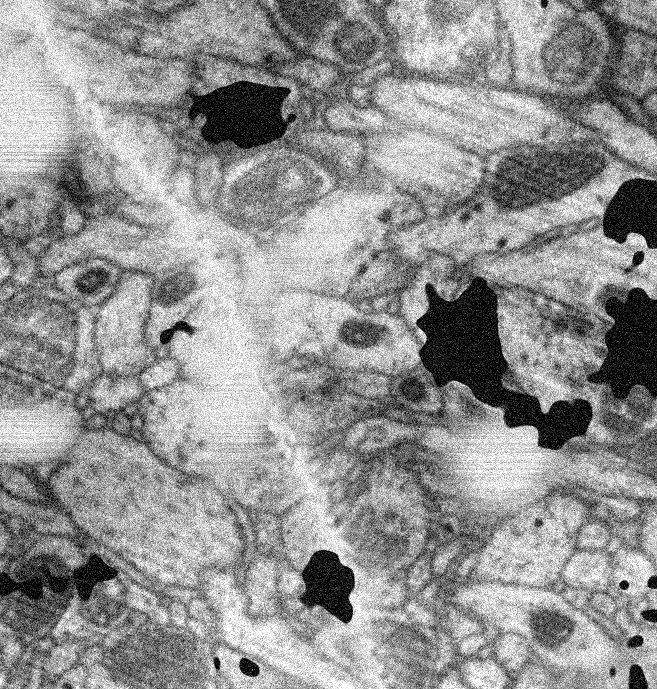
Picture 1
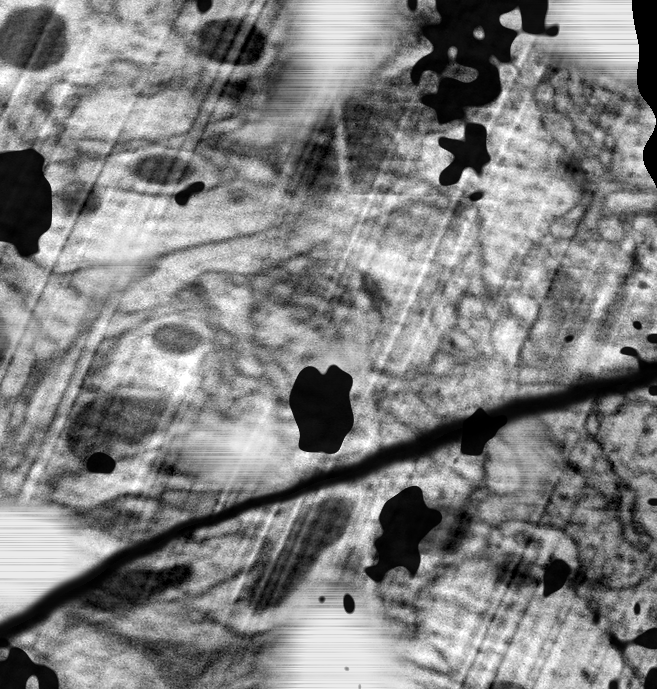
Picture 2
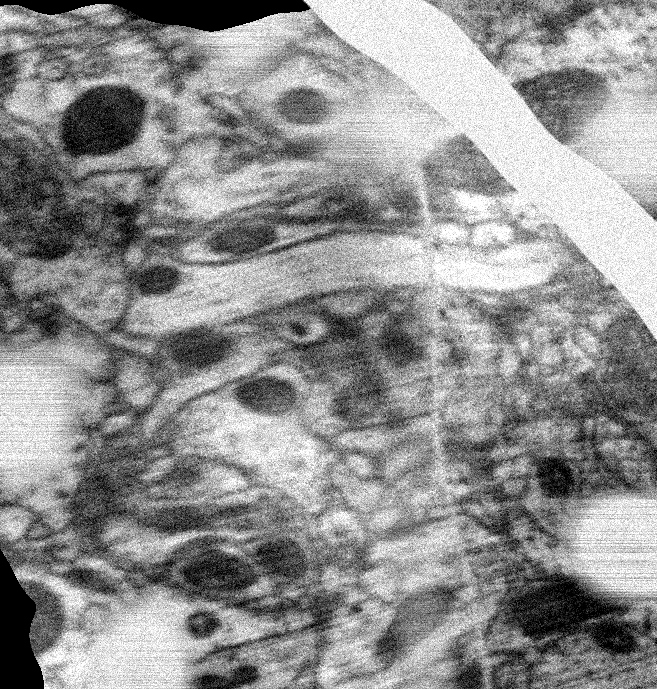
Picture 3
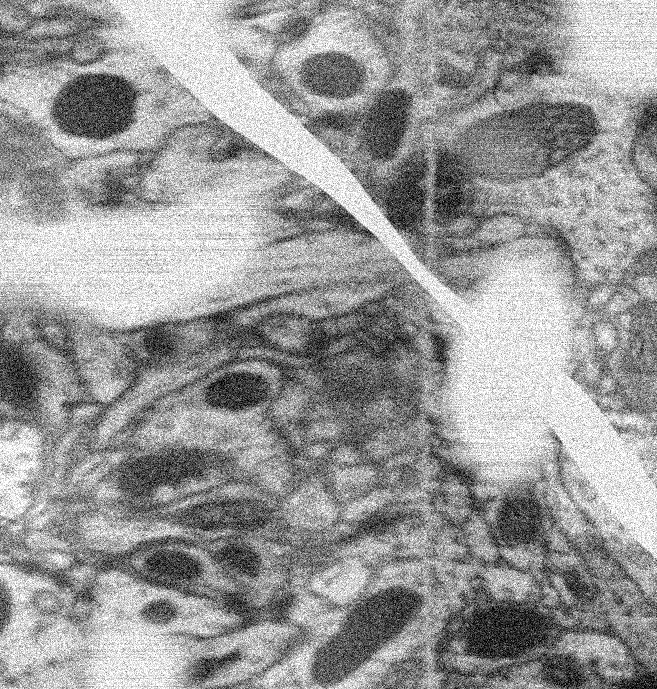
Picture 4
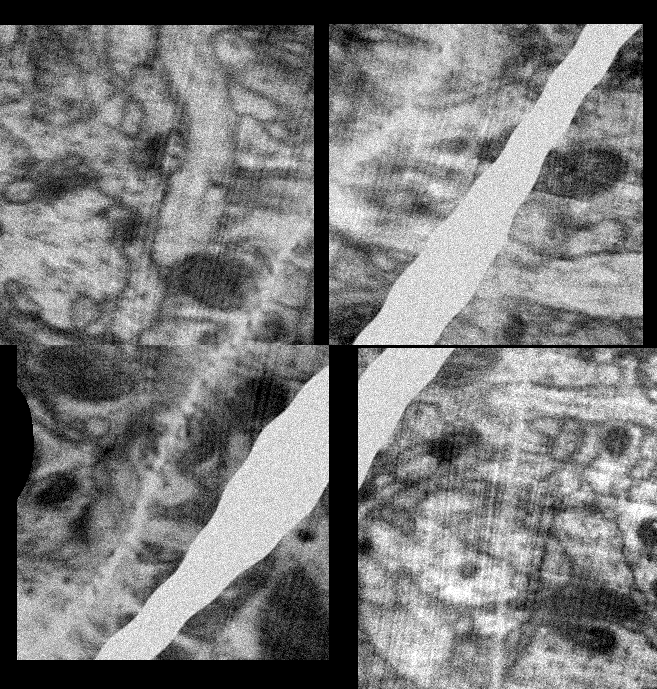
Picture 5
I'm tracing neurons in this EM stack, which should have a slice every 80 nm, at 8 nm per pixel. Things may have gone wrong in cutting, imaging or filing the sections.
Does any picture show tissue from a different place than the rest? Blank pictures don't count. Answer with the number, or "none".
1

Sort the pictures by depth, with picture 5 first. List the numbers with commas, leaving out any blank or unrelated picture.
5, 3, 4, 2

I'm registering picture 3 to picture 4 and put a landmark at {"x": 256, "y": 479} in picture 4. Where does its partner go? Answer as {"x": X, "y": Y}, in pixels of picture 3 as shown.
{"x": 291, "y": 483}

